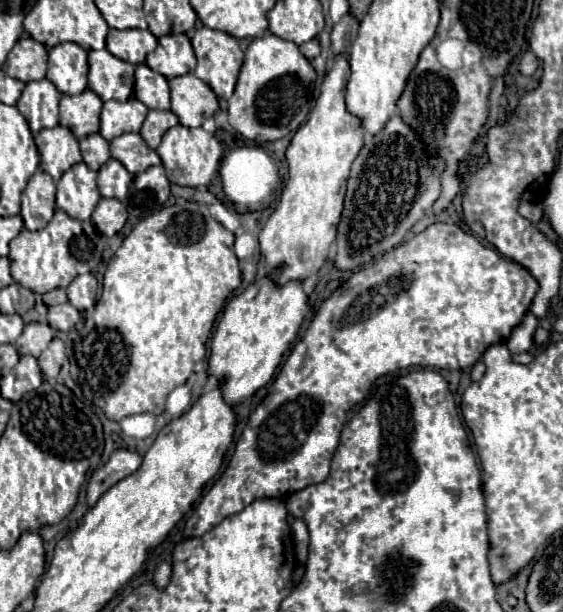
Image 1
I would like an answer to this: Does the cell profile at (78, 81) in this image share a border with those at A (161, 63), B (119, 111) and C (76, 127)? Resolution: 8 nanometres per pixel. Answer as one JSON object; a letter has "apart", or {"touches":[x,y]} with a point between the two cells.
{"A":"apart","B":"apart","C":{"touches":[74,94]}}

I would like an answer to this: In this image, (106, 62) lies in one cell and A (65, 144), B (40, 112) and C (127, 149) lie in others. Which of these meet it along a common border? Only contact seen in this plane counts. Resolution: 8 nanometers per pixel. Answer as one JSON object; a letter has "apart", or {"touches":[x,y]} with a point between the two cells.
{"A":"apart","B":"apart","C":"apart"}

